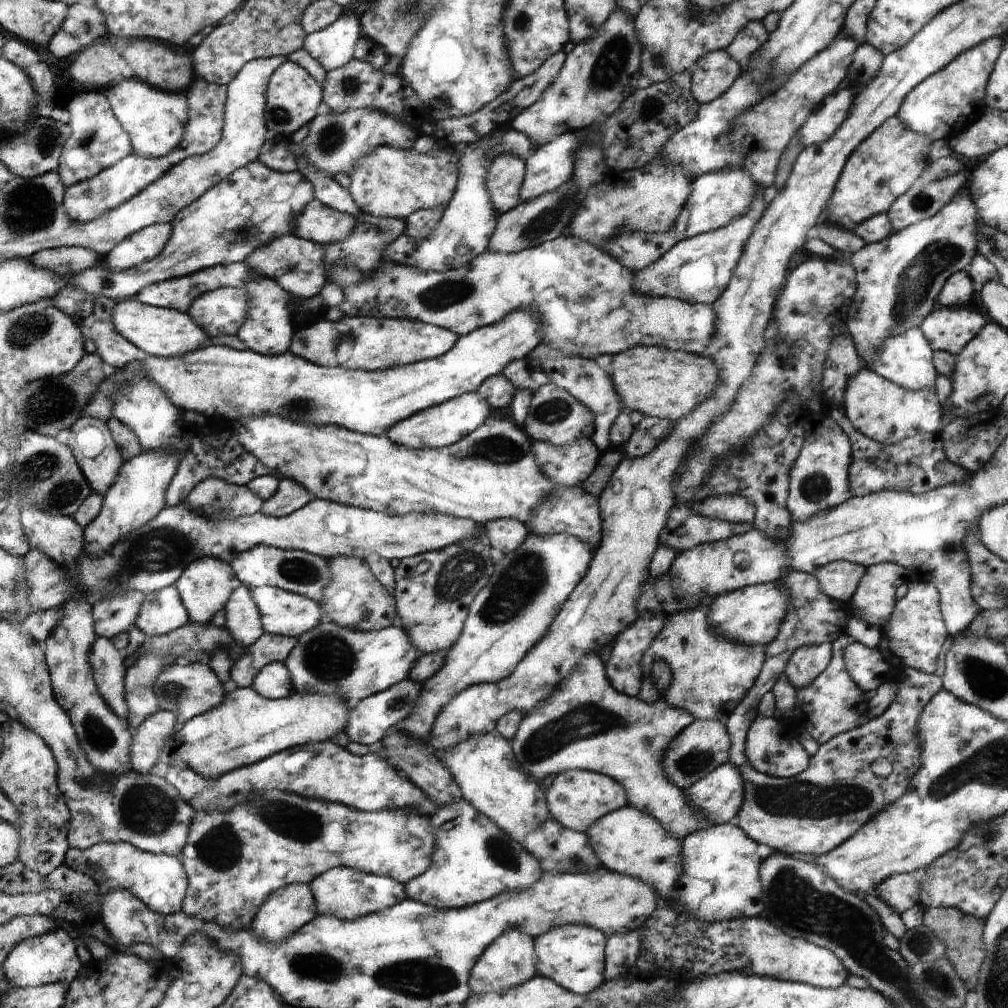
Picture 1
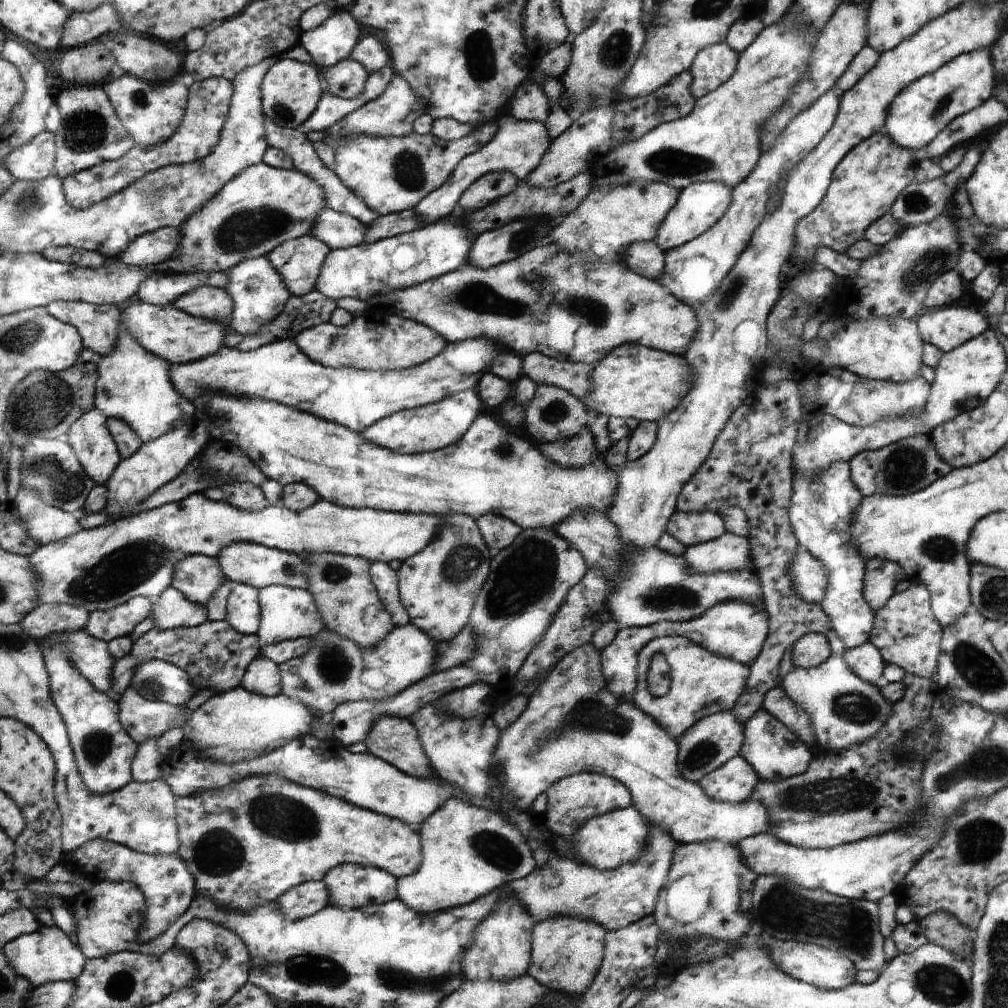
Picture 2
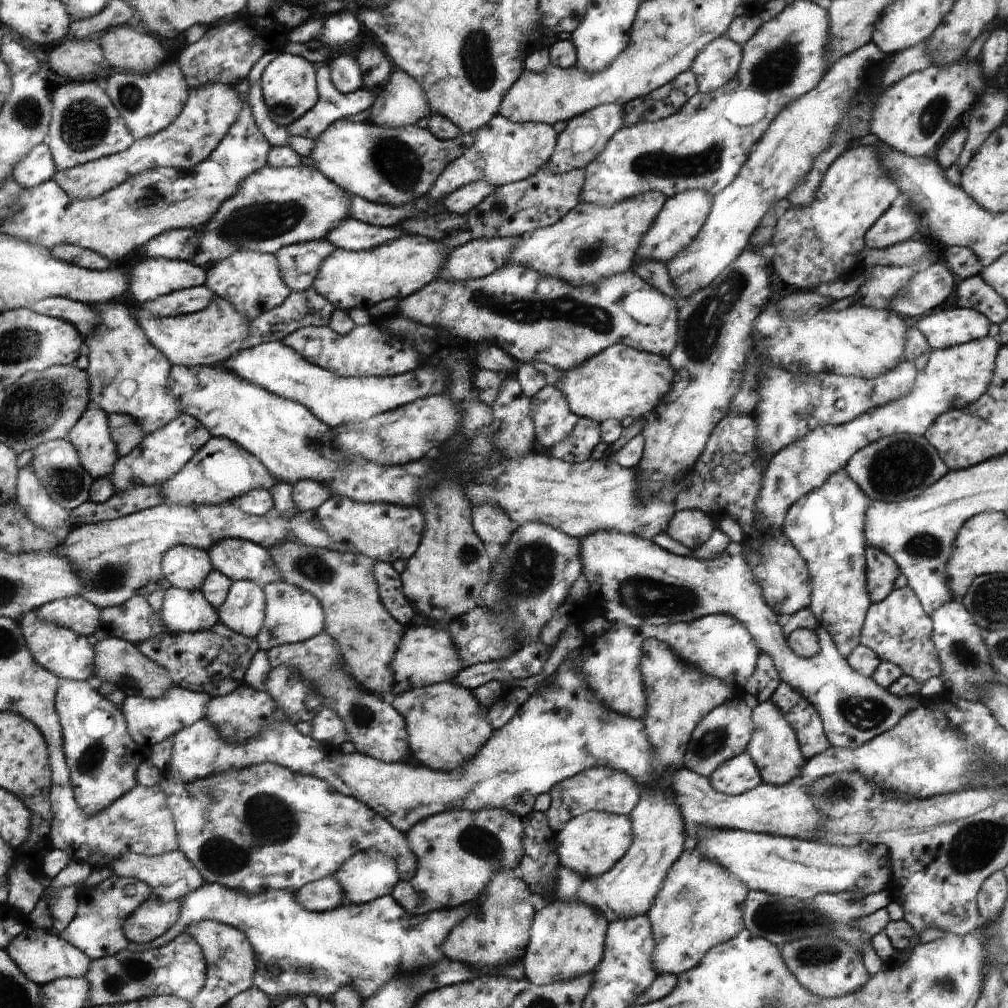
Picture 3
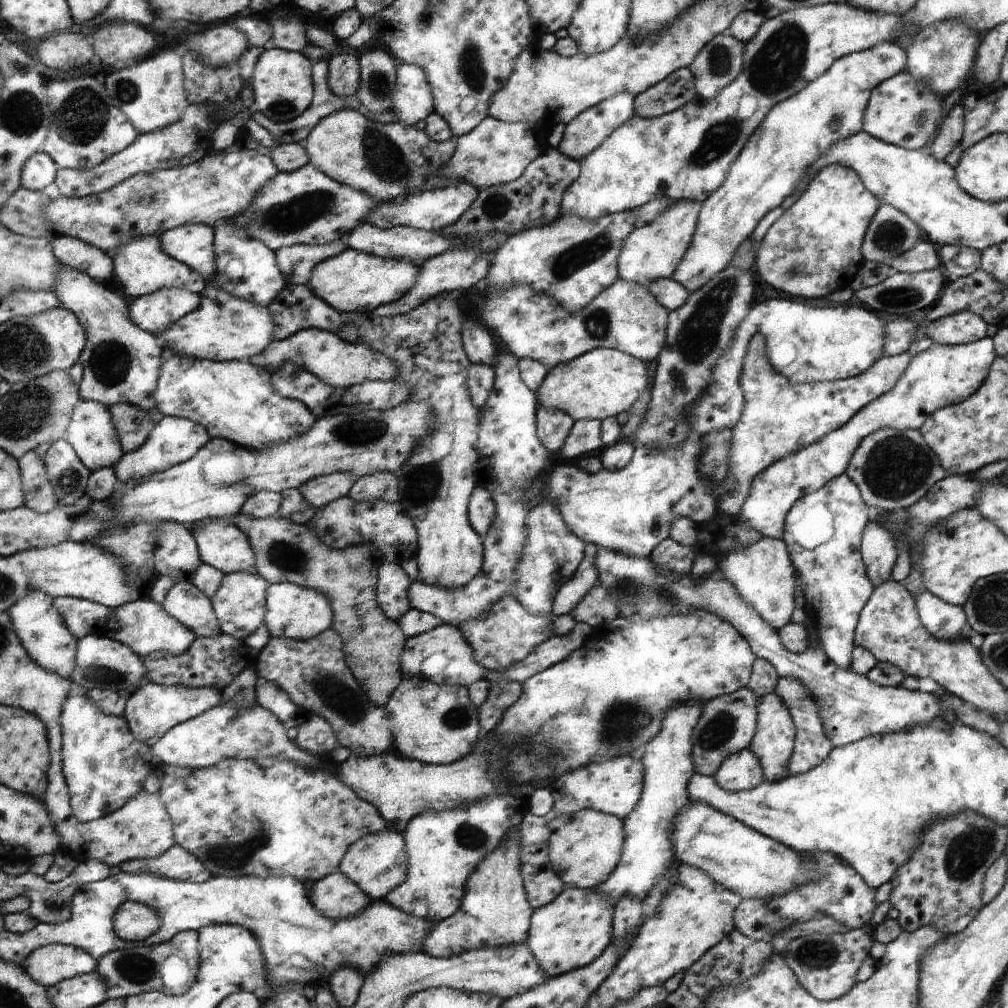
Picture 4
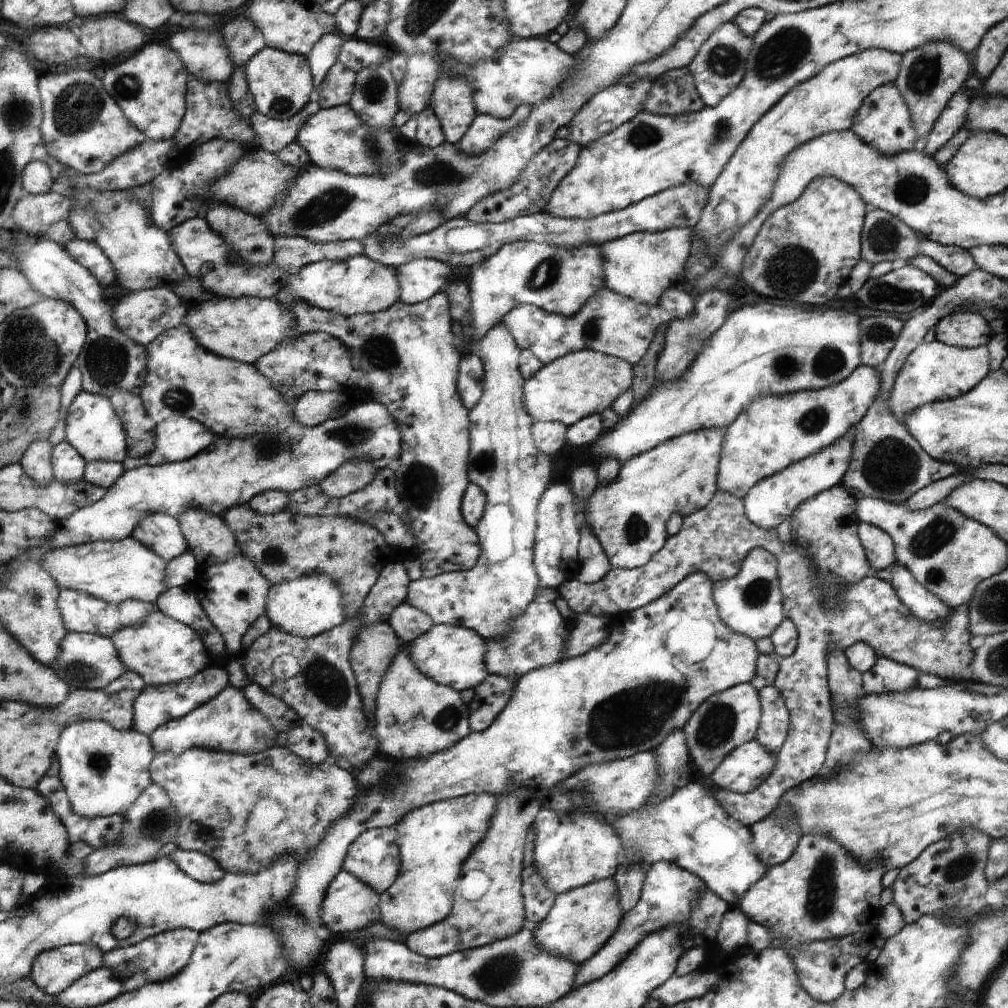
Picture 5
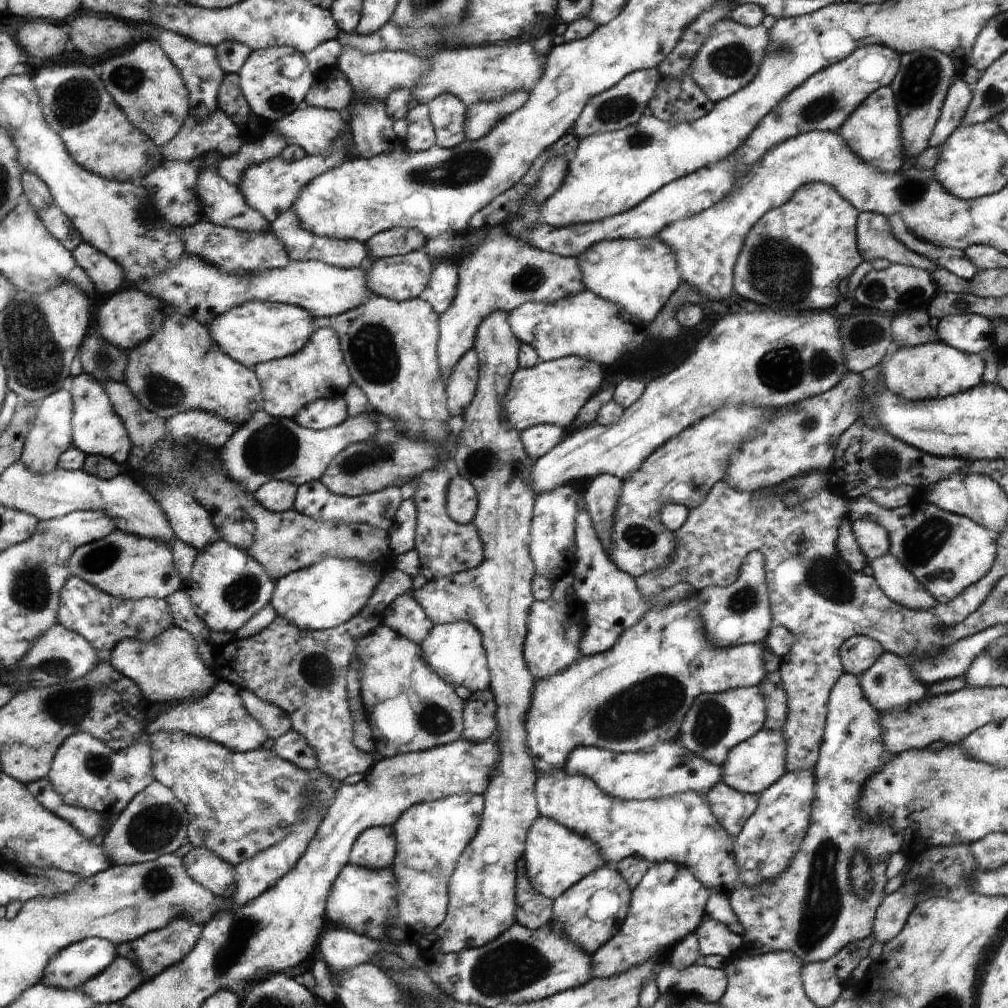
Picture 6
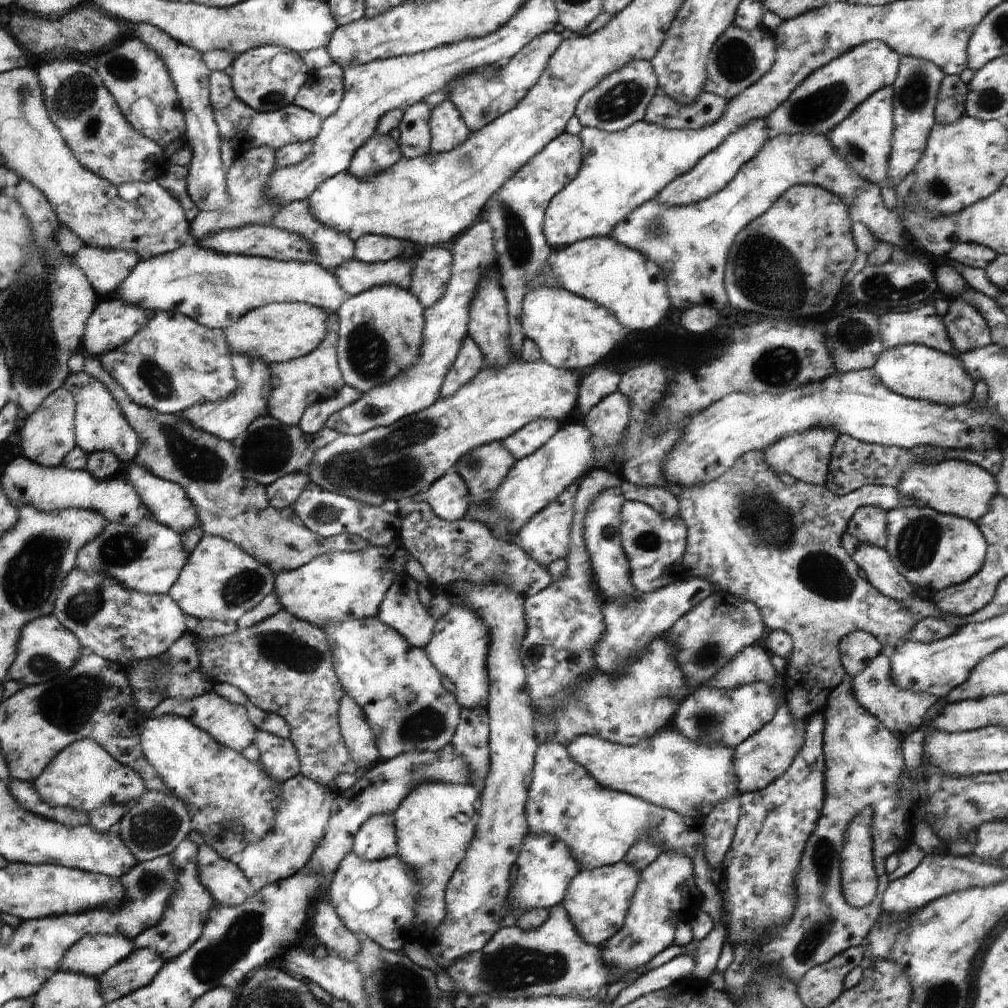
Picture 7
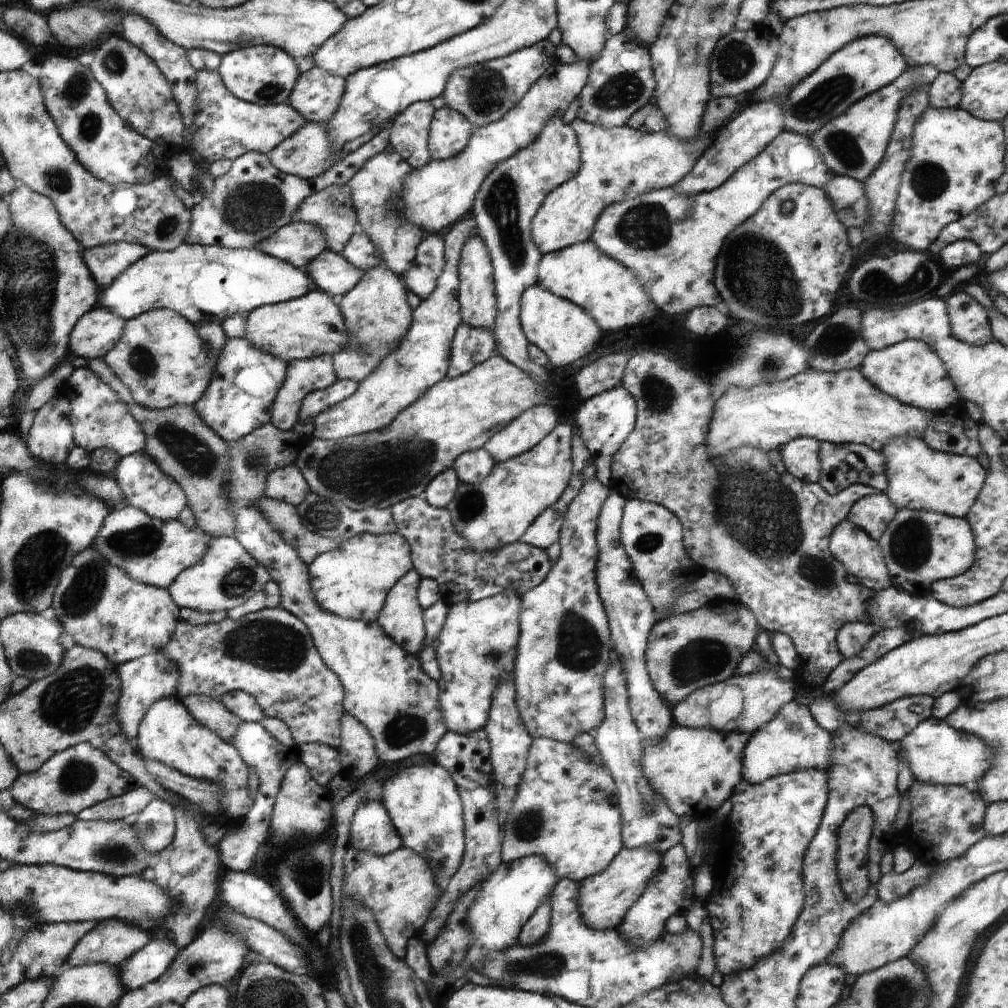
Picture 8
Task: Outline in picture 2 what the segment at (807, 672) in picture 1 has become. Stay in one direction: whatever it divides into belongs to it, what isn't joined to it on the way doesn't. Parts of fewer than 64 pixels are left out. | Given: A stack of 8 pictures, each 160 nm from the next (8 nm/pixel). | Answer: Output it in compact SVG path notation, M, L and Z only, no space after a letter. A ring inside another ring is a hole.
M808 632L797 644L794 644L793 666L808 670L820 666L828 660L831 653L828 639L822 634Z

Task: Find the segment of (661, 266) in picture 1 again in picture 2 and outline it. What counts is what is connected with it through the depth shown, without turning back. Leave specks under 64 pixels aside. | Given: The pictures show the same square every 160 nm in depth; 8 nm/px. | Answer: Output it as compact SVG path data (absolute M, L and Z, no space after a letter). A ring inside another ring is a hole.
M870 45L862 48L860 54L853 60L849 70L845 72L842 79L835 85L832 91L822 95L806 111L802 111L796 119L783 131L769 151L762 150L758 164L753 172L745 180L733 188L734 200L729 210L719 222L710 227L704 235L697 236L689 243L677 246L672 251L665 253L665 264L662 274L655 278L664 290L673 293L679 301L694 306L696 303L704 303L717 292L728 276L729 272L737 264L737 260L744 250L752 242L753 232L764 222L767 215L766 202L768 202L768 188L772 182L786 180L789 170L806 155L820 144L824 135L834 124L839 111L840 97L850 90L868 71L872 71L880 62L881 53Z

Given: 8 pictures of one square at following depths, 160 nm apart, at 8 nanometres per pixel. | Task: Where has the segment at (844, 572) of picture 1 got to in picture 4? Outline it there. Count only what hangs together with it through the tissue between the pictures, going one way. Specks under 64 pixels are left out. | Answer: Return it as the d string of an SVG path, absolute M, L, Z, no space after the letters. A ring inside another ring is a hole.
M760 537L749 547L738 549L718 560L717 568L737 588L741 597L775 628L780 630L790 622L794 612L797 576L796 566L784 540Z

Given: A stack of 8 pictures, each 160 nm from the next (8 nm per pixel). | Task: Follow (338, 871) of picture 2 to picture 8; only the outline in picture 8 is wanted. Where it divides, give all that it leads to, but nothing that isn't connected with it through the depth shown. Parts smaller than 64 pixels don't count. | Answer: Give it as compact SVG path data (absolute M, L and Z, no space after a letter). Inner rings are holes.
M362 801L349 827L350 846L370 856L390 855L404 846L397 827L382 803Z

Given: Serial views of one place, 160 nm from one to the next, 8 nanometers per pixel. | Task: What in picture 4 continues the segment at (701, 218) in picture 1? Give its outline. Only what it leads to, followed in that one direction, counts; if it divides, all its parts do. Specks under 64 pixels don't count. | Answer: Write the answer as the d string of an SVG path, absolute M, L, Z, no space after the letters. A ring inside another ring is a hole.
M683 199L674 201L661 215L649 223L638 224L634 232L626 238L618 258L619 278L640 283L646 288L651 280L672 279L678 263L685 258L693 236L696 234L701 210L700 201Z

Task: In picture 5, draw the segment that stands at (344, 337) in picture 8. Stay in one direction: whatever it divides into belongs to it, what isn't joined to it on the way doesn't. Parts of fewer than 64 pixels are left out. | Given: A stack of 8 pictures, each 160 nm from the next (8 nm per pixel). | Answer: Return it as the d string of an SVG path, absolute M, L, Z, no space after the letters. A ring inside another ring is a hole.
M214 296L197 307L189 308L184 322L189 325L194 340L207 351L227 359L256 364L261 356L280 347L282 342L293 339L293 318L275 298L258 297L226 298Z

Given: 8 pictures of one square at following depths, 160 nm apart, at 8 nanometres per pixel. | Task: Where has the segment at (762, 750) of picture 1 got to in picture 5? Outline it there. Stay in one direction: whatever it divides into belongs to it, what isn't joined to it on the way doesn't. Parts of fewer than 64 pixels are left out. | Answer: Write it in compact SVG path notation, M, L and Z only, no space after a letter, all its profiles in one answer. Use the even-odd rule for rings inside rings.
M774 685L759 690L761 720L755 741L770 753L780 752L789 727L789 710L781 691Z

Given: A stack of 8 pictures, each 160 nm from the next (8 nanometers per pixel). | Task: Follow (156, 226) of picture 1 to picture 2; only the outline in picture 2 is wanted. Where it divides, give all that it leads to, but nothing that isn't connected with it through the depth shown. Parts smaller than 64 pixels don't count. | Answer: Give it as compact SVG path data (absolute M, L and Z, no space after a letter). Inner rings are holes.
M160 227L138 236L118 257L122 263L150 267L175 256L181 242L181 232L174 227Z

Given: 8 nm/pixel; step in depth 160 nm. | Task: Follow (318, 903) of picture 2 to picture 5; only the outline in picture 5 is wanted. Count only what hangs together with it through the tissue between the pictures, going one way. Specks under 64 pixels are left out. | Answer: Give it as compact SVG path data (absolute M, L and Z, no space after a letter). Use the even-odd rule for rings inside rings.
M343 868L325 892L324 902L321 904L321 920L341 937L353 937L360 929L380 920L380 896L381 894L365 881L359 881L358 877Z

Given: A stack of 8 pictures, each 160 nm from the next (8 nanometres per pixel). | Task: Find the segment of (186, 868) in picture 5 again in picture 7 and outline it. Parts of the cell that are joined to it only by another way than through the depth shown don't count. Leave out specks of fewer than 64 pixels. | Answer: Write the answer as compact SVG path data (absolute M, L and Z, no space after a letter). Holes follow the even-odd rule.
M206 843L198 846L198 850L197 868L201 883L218 904L238 906L253 898L256 892L237 860L226 860Z

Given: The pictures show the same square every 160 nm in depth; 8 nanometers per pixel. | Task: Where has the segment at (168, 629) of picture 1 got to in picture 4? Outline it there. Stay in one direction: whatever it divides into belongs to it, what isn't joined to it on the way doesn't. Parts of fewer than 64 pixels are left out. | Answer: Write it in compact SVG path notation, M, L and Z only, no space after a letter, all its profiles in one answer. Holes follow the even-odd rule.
M193 582L174 583L161 605L196 637L213 637L221 632L210 599Z

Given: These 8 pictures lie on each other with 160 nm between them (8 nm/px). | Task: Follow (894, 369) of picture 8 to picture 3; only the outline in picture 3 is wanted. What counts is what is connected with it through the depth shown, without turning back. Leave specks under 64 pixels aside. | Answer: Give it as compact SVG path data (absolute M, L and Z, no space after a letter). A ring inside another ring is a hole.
M986 335L980 340L973 340L955 347L931 349L926 367L917 372L914 390L910 391L905 397L895 400L893 403L888 403L884 407L873 408L872 411L865 412L864 415L850 423L818 426L810 434L796 440L795 443L781 448L780 451L773 454L770 462L767 464L766 476L763 480L764 488L757 504L761 525L775 531L782 530L785 514L788 512L789 507L792 507L804 495L808 495L817 488L824 486L828 482L829 476L844 469L848 465L849 460L862 447L868 447L870 443L896 433L922 436L941 414L948 412L950 409L968 406L975 400L978 400L986 392L992 380L995 360L1000 347L997 340L994 340L990 335Z

